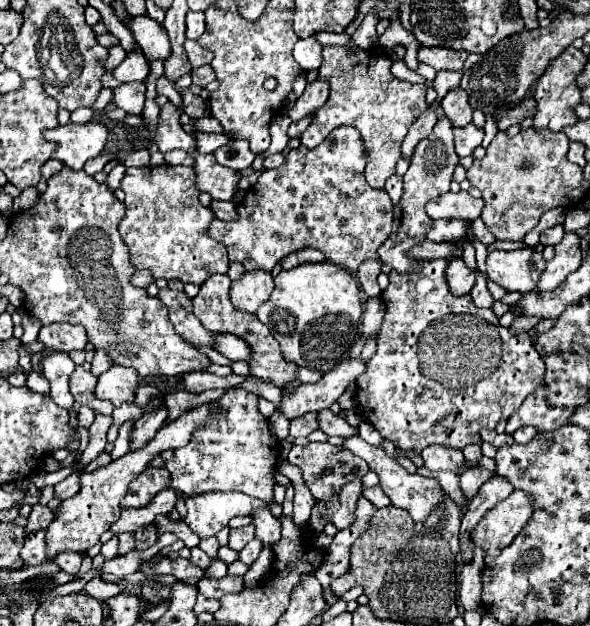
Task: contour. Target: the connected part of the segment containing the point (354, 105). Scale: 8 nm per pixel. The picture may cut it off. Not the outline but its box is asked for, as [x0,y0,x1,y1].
[301,41,427,189]

